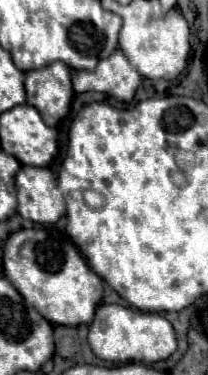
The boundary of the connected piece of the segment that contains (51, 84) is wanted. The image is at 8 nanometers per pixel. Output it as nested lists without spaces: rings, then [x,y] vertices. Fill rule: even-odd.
[[[53,62],[43,70],[25,74],[27,104],[35,106],[47,126],[57,126],[69,112],[73,100],[71,68],[65,62]]]

